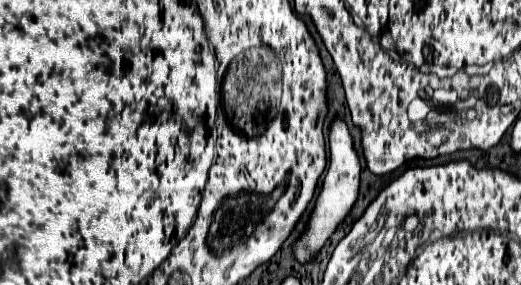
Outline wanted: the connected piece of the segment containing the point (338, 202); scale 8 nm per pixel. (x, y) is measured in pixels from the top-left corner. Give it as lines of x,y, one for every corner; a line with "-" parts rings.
335,118
333,124
331,124
329,150
331,150
331,160
329,160
329,170
327,170
325,180
323,180
323,190
321,190
321,194
317,198
317,204
315,204
315,208
311,212
307,232
295,244
295,258
301,264
311,262
319,254
323,244
331,238
335,228
343,222
343,218
353,208
353,204
357,200
357,192
359,192
359,174
361,174
359,156
357,156
355,148
353,148
353,138
349,134
349,128
341,118

